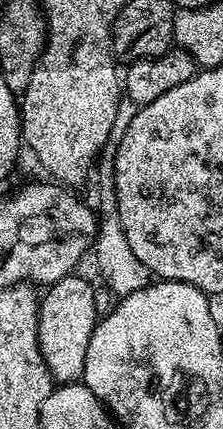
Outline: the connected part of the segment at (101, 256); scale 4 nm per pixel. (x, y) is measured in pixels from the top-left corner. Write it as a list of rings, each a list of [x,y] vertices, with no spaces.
[[[95,161],[90,167],[90,176],[84,183],[84,201],[87,206],[96,208],[98,215],[98,236],[94,239],[92,247],[92,258],[98,265],[98,270],[102,273],[102,278],[106,281],[108,289],[114,296],[131,294],[146,289],[152,281],[150,269],[144,264],[140,264],[140,259],[132,252],[132,247],[128,245],[128,240],[124,236],[124,228],[118,219],[118,197],[114,194],[114,184],[112,175],[114,172],[113,161]]]

